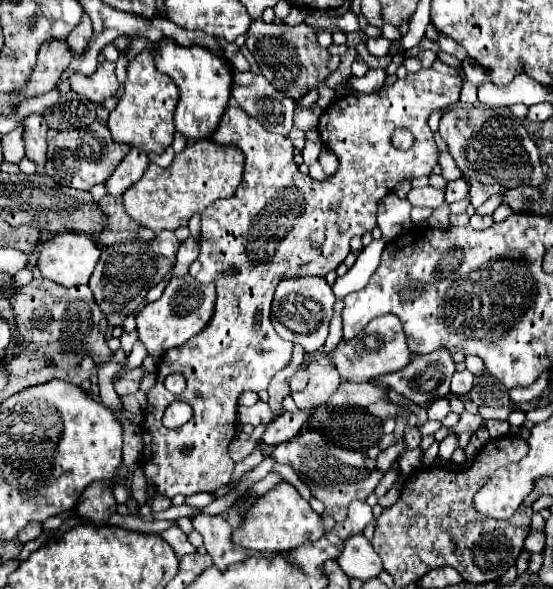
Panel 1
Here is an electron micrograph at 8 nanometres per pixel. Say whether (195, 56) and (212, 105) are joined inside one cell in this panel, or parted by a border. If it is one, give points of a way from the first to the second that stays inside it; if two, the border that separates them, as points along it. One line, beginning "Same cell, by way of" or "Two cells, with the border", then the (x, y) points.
Same cell, by way of (221, 101)

